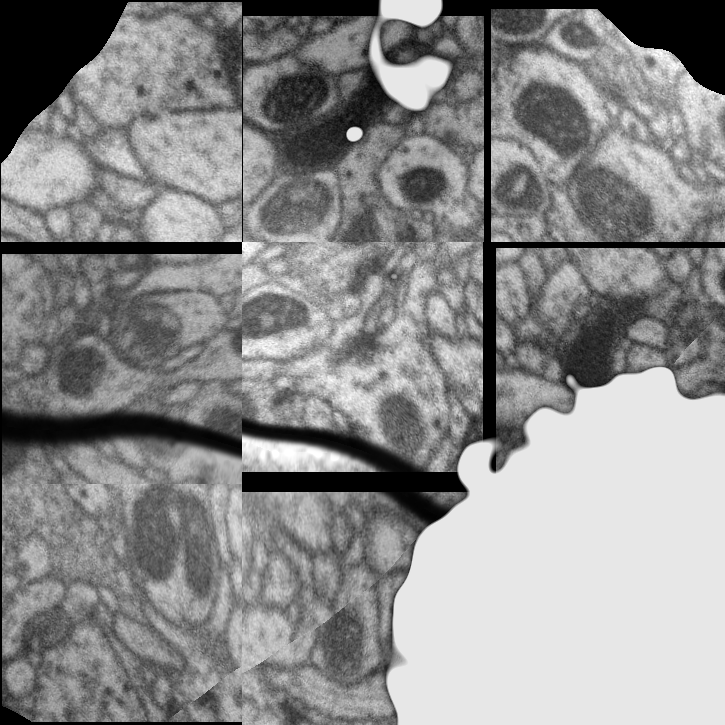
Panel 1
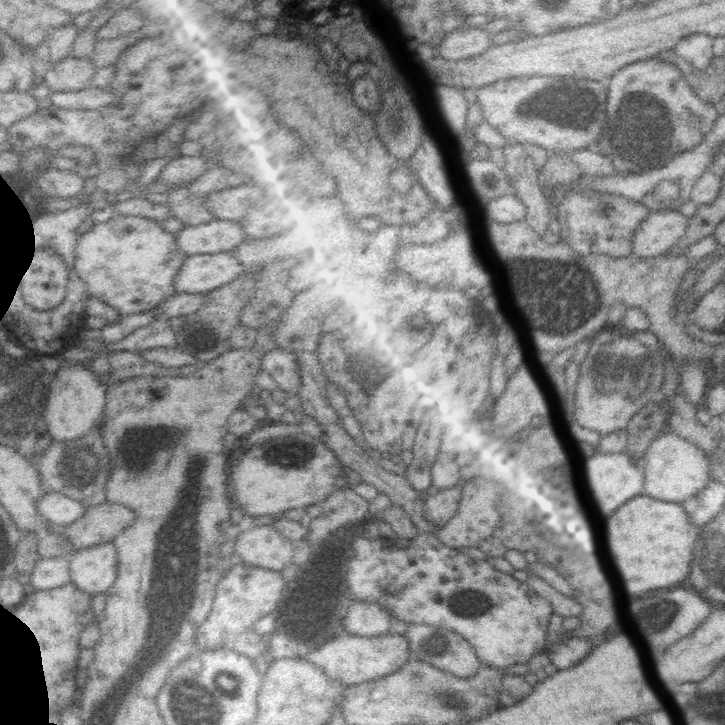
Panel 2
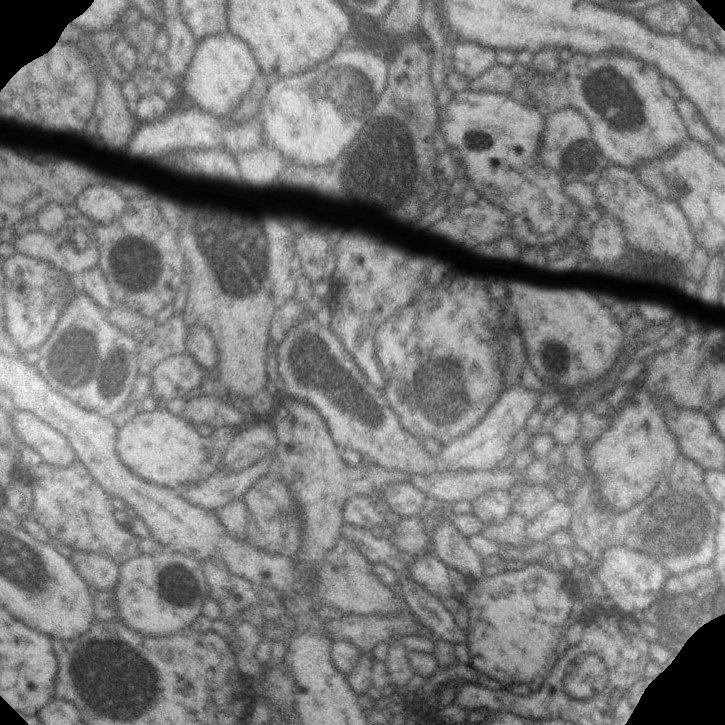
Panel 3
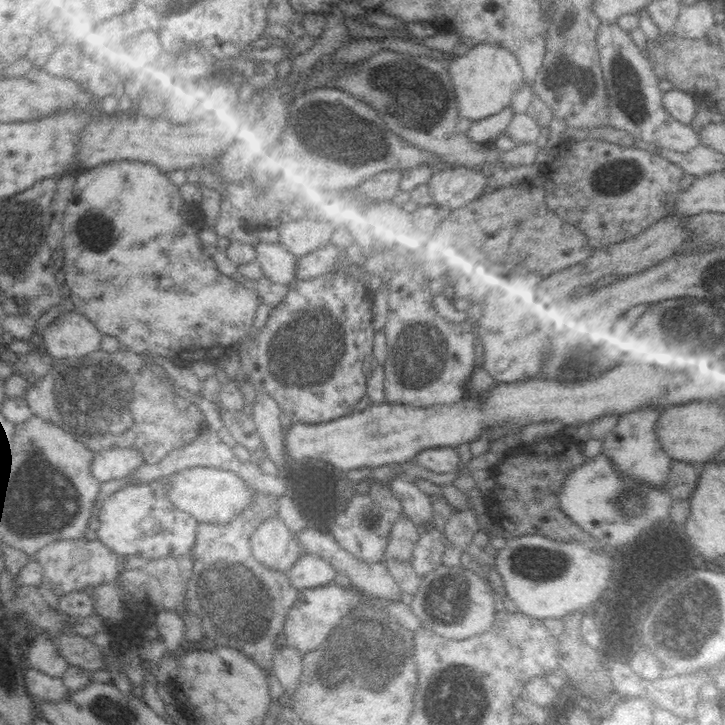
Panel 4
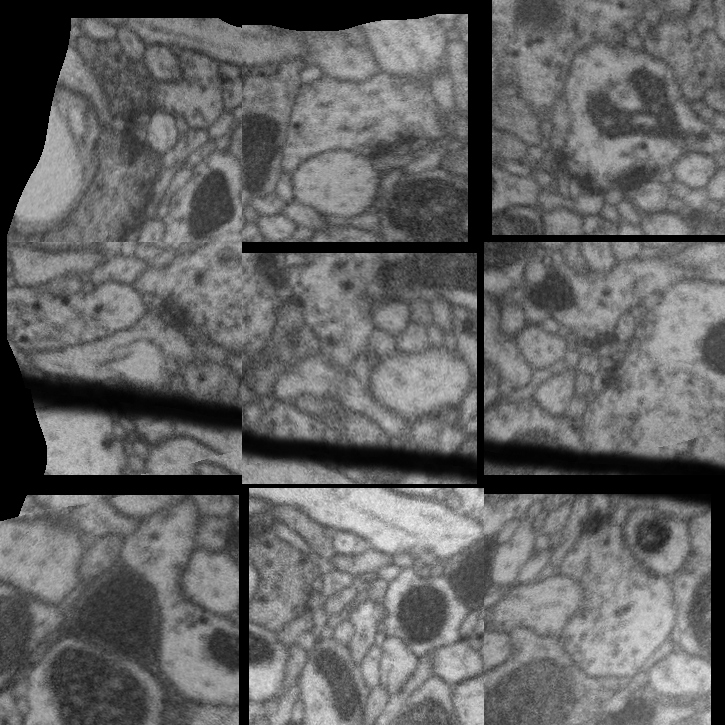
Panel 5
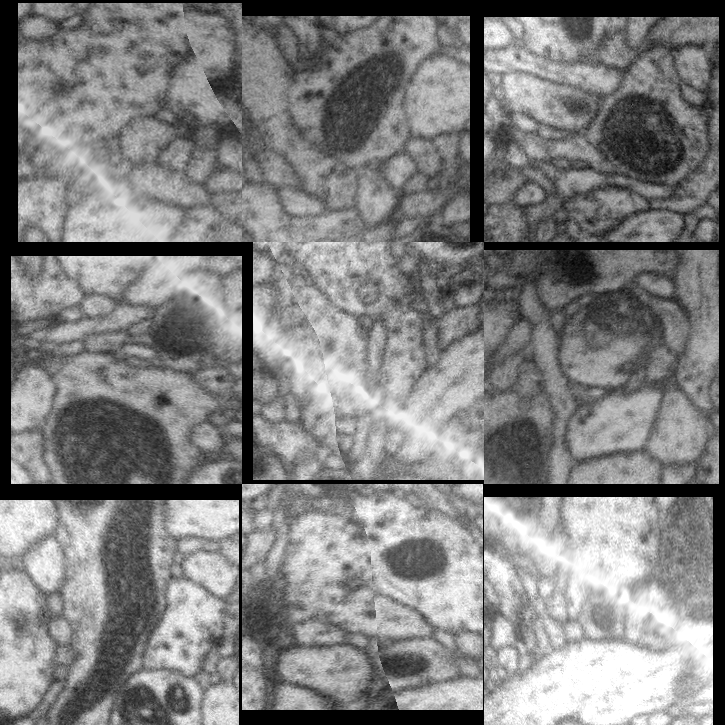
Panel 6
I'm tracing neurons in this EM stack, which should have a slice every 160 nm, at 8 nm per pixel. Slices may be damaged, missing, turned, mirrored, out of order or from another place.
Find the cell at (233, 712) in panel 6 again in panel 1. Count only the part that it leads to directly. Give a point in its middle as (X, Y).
(631, 190)

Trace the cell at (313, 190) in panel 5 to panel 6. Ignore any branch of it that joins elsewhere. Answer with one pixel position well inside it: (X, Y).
(443, 94)

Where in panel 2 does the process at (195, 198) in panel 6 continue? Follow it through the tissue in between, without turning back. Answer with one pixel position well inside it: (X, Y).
(188, 208)

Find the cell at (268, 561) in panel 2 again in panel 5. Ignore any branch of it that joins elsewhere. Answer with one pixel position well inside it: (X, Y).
(485, 650)

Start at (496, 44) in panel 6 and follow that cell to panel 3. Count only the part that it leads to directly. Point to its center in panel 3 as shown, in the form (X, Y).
(55, 448)

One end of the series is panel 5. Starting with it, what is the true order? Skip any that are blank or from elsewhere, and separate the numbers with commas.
5, 4, 1, 3, 2, 6

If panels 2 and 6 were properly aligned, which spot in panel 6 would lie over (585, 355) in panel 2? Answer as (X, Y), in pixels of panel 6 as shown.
(588, 313)

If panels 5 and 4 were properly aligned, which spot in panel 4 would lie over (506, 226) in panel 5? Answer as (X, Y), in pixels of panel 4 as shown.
(347, 116)

